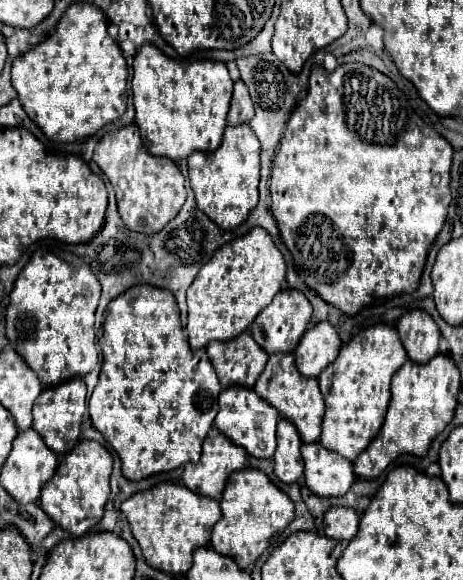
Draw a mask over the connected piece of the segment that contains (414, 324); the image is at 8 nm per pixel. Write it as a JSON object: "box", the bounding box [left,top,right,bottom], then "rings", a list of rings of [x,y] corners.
{"box":[397,309,441,365],"rings":[[[421,309],[405,313],[397,321],[397,331],[411,361],[423,365],[439,353],[441,333],[429,313]]]}

